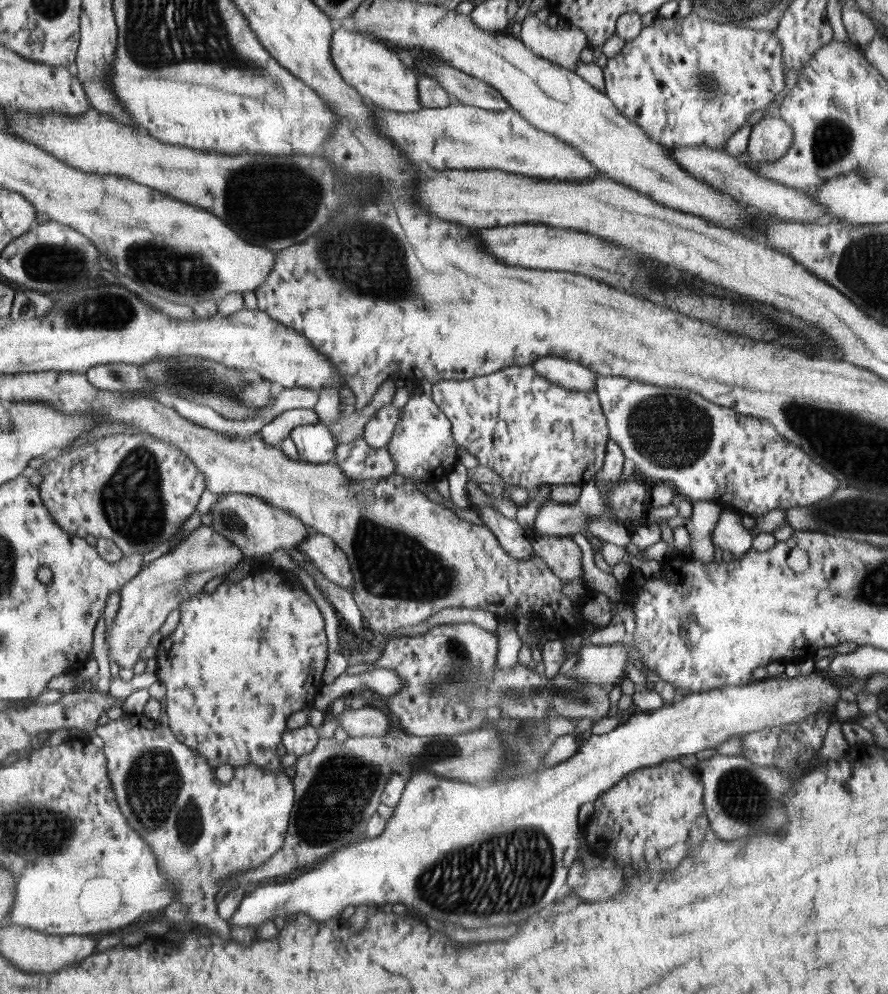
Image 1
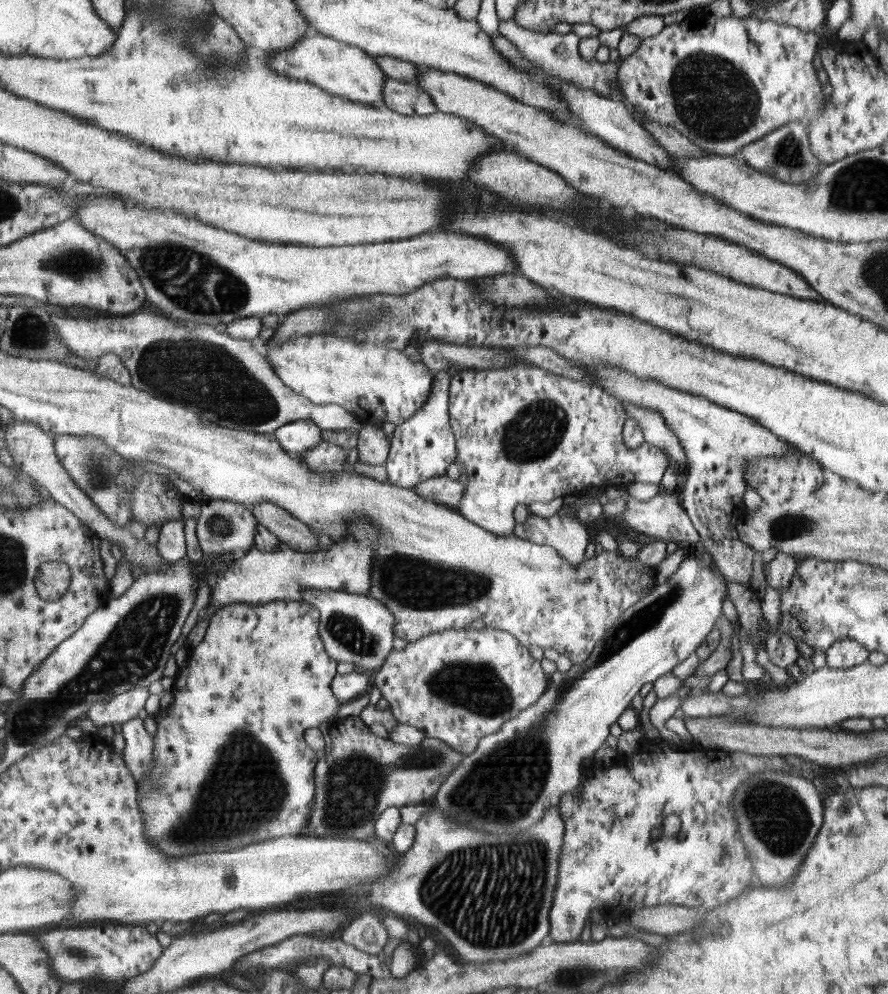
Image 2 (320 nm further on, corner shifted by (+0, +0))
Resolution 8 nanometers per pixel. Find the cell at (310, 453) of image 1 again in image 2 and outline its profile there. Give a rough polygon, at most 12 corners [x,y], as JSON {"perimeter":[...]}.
{"perimeter":[[312,420],[272,433],[288,454],[312,450],[322,430]]}

